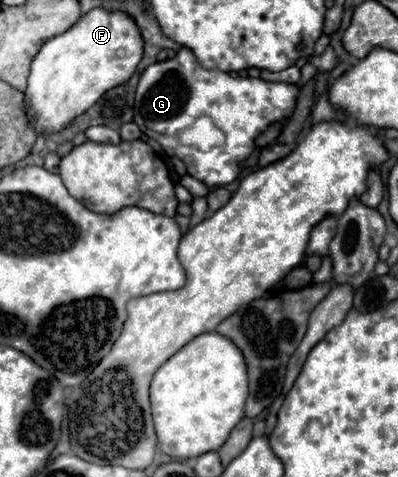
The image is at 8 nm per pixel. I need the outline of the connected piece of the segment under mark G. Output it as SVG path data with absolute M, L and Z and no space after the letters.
M182 48L174 58L164 60L164 62L156 62L150 64L138 82L136 88L136 102L134 102L134 122L142 128L142 132L156 132L158 136L162 136L168 142L168 150L174 152L174 146L178 146L178 132L182 132L184 128L192 126L196 118L200 116L210 116L214 120L214 124L226 134L226 142L220 148L212 148L208 152L200 152L194 150L194 154L184 156L184 164L188 168L188 174L198 178L200 182L204 182L208 188L218 188L218 186L226 186L232 180L236 180L236 176L240 174L240 162L244 158L250 156L250 152L254 150L254 138L258 134L262 134L264 130L268 130L268 126L276 124L276 122L284 122L294 114L296 108L296 98L298 98L298 86L294 84L282 84L282 82L266 82L262 78L240 78L240 76L232 76L228 72L222 70L208 70L202 68L196 60L196 56L188 50Z

